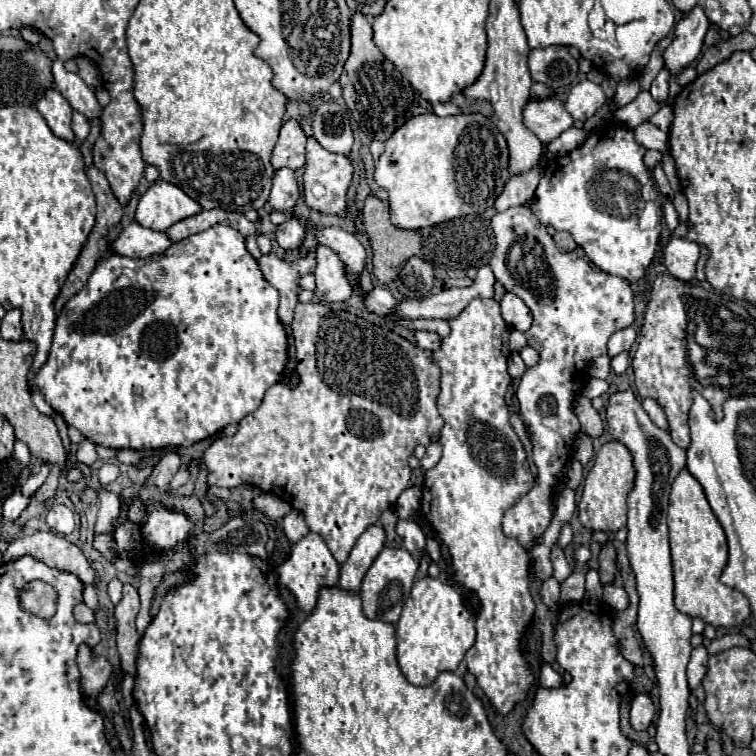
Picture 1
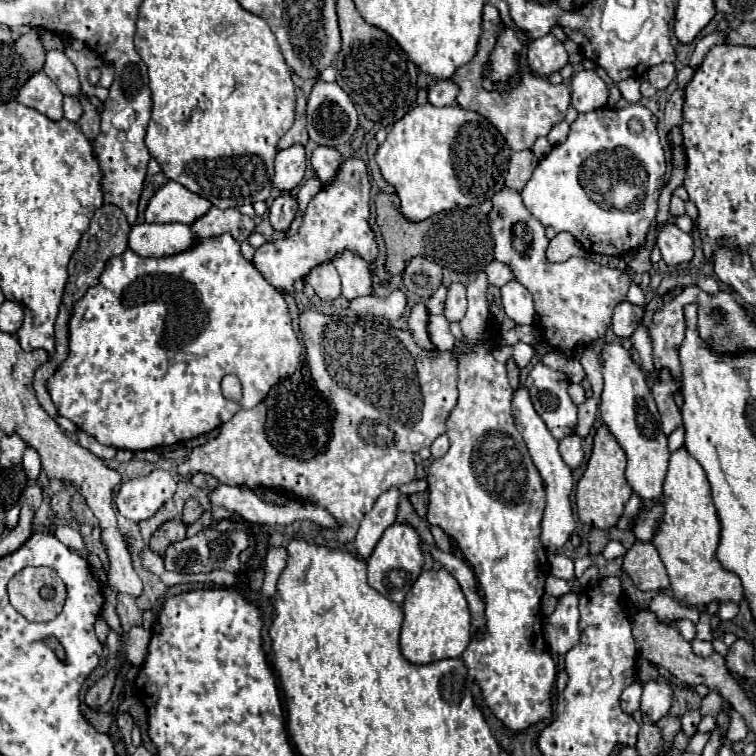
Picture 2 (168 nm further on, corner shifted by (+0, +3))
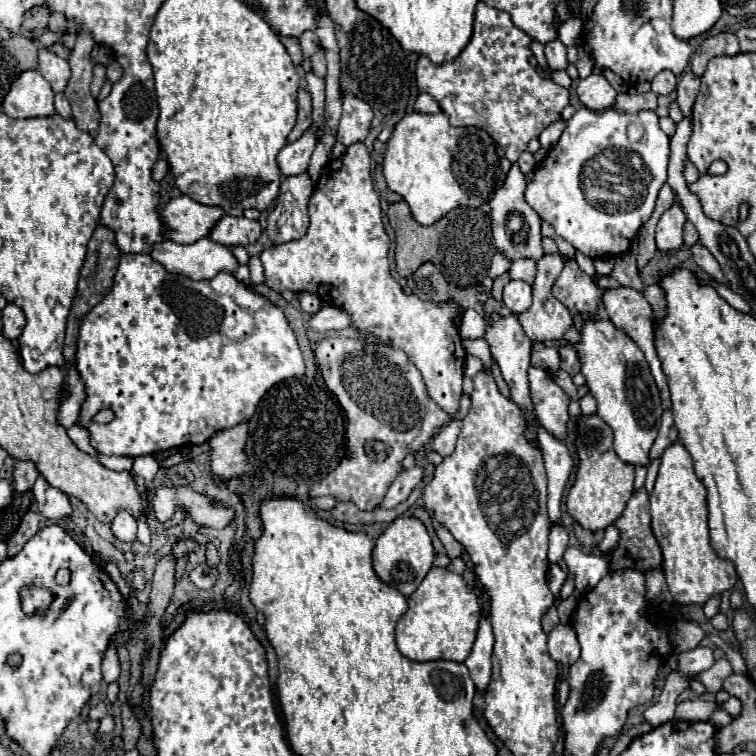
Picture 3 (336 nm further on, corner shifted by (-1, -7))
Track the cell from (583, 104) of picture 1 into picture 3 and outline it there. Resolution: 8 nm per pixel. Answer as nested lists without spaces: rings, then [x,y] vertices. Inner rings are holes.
[[[589,74],[585,80],[577,84],[579,100],[591,110],[607,110],[615,104],[617,92],[601,74]]]

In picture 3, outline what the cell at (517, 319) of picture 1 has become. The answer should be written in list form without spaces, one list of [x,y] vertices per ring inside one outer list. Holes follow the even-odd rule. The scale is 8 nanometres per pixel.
[[[511,280],[503,290],[503,302],[513,314],[525,312],[531,304],[531,286],[523,280]]]

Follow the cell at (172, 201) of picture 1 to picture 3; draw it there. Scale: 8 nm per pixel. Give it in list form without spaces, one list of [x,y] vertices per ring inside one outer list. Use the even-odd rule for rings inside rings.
[[[177,196],[161,212],[163,232],[173,242],[193,244],[209,236],[221,216],[225,212],[219,206],[205,206],[189,196]]]

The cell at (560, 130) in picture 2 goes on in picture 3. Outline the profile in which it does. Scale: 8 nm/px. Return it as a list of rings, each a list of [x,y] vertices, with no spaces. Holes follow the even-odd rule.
[[[565,120],[547,126],[547,128],[539,134],[539,142],[541,142],[541,146],[549,150],[553,144],[557,144],[557,140],[559,140],[559,136],[561,136],[563,130],[565,130]]]

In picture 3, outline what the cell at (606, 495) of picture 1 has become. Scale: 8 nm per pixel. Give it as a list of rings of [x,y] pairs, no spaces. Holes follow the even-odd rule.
[[[579,416],[575,428],[575,450],[579,456],[575,484],[567,494],[567,512],[587,530],[601,530],[613,524],[617,516],[621,516],[625,504],[633,494],[635,470],[631,464],[623,462],[613,450],[613,432],[611,428],[597,416]]]

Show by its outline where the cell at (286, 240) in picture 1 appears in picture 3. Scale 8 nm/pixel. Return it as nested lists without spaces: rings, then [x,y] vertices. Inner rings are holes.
[[[309,172],[297,176],[283,176],[281,194],[273,212],[267,216],[267,236],[273,244],[299,240],[309,228],[307,202],[313,194],[313,180]]]

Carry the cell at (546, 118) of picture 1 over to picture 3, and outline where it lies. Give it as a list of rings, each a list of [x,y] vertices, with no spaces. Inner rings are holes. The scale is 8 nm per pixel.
[[[479,2],[473,36],[455,60],[433,64],[427,56],[419,56],[415,66],[417,90],[431,94],[439,102],[451,126],[483,128],[501,144],[507,160],[517,162],[529,140],[557,122],[561,110],[569,104],[569,92],[551,78],[543,78],[529,64],[529,56],[533,54],[531,42],[533,38],[515,28],[507,12]],[[457,102],[469,108],[457,108]]]

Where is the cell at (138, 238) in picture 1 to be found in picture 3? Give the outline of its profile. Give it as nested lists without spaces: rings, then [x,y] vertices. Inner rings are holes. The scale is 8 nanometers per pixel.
[[[201,238],[193,244],[177,244],[165,240],[153,246],[153,260],[165,266],[167,272],[187,276],[191,280],[209,280],[219,272],[237,272],[239,262],[231,250],[209,238]]]

